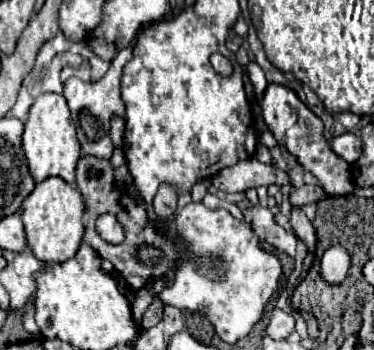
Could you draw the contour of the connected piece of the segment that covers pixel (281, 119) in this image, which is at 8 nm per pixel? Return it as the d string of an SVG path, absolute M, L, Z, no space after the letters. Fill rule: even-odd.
M269 84L261 100L261 108L263 108L263 120L267 128L273 132L277 144L285 146L289 154L293 154L297 162L319 180L319 184L329 196L349 196L355 192L355 184L351 182L349 174L349 164L329 148L329 144L323 138L323 126L321 126L323 122L295 96L293 90L279 84Z

